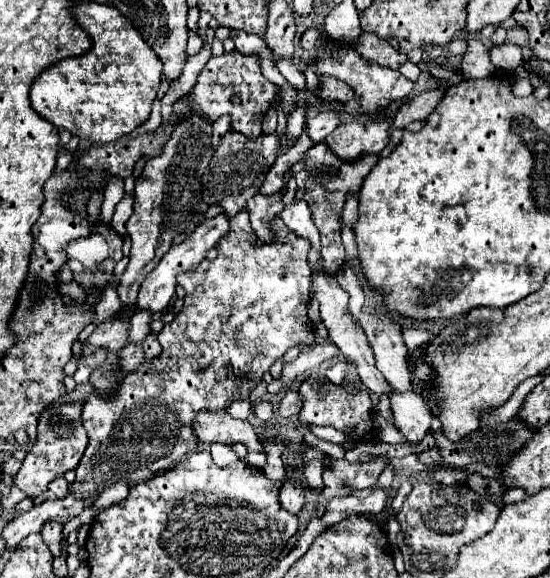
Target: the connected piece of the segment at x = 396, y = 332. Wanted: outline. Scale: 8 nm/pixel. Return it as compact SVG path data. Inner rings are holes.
M385 313L361 315L357 321L367 335L369 347L373 349L377 371L395 393L409 391L413 369L409 369L409 351L403 343L399 325L395 325Z

